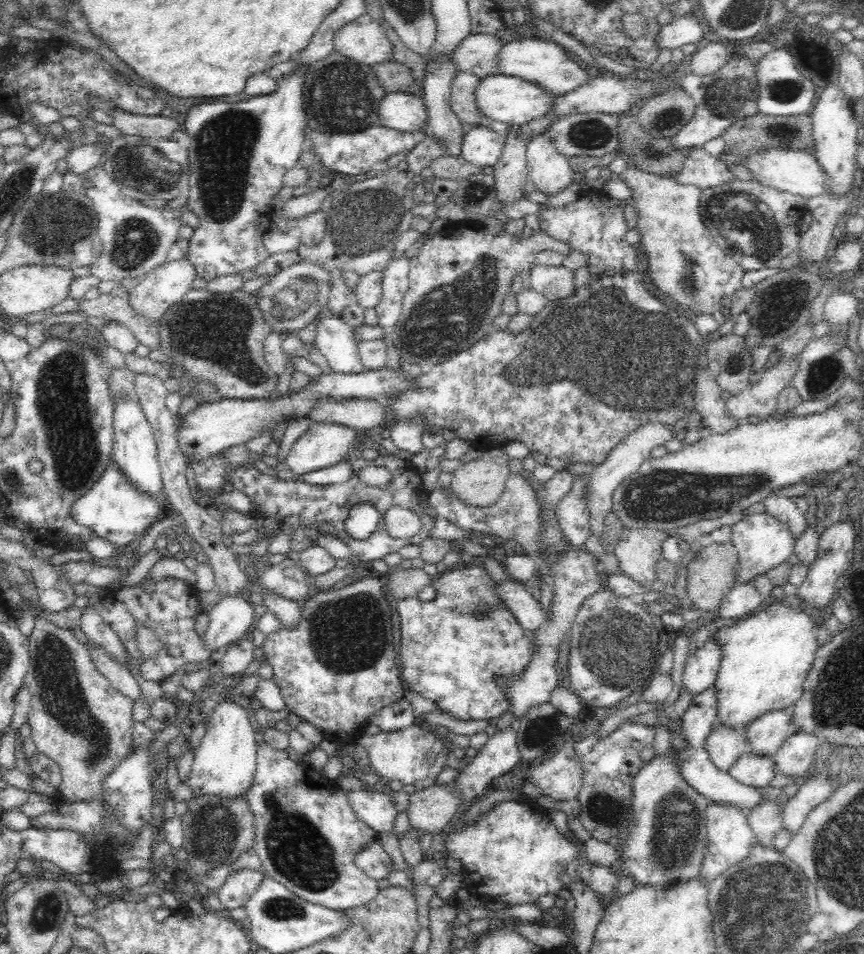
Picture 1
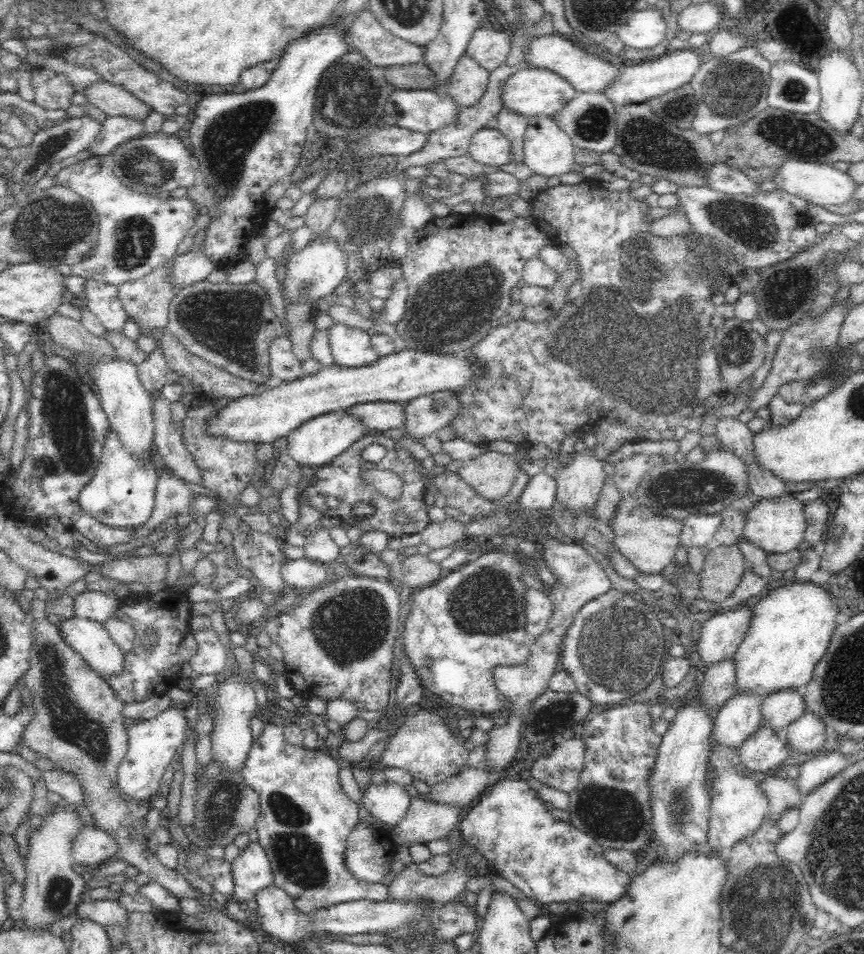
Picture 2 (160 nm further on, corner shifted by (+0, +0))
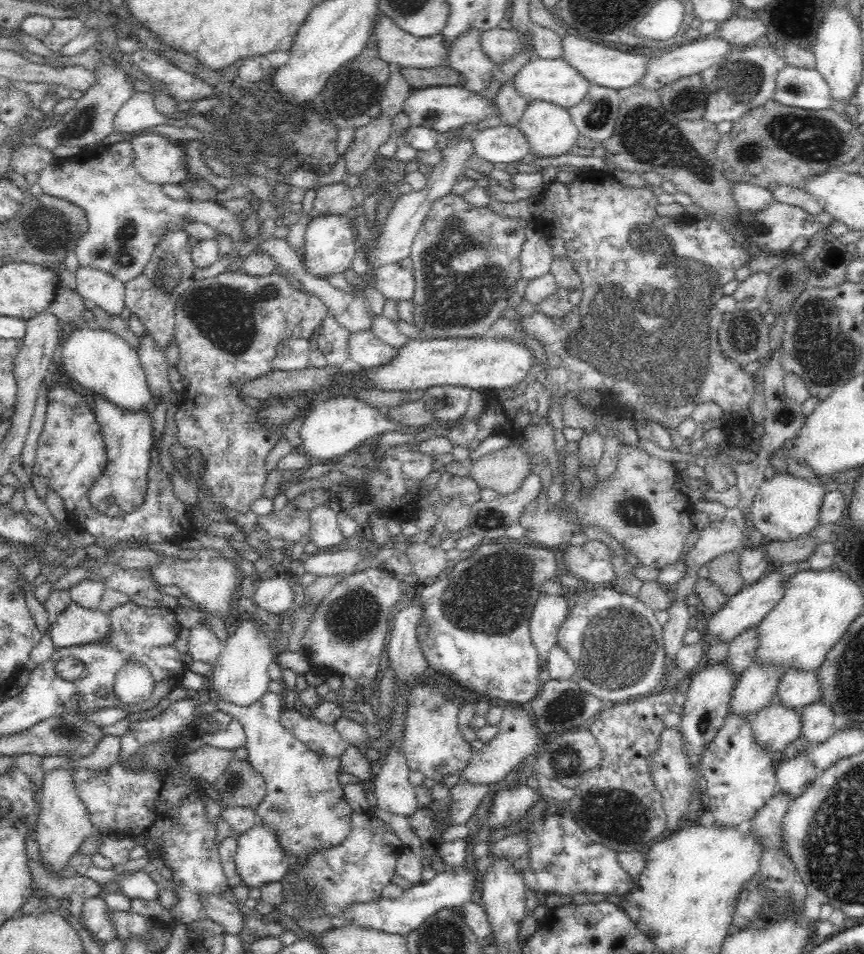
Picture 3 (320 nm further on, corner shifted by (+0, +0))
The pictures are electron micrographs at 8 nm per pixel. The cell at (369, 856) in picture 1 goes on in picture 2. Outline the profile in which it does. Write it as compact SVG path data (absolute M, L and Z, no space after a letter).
M359 819L348 834L344 863L356 880L380 883L390 870L392 855L396 851L397 845L387 827L370 826Z

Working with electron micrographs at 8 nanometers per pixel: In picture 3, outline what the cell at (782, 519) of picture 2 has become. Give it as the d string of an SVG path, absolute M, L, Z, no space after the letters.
M775 473L772 478L763 480L752 498L749 506L751 523L762 534L765 542L794 540L819 524L820 507L825 494L825 480L813 482L792 473Z

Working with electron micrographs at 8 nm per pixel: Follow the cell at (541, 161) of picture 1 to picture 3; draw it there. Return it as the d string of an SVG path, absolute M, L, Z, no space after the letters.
M528 100L519 123L532 154L561 156L570 152L580 134L566 108L547 100Z

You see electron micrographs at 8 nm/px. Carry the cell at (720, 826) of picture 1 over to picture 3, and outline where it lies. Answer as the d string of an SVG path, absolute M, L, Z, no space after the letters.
M729 712L716 736L706 744L700 754L698 764L701 776L707 782L710 796L705 810L716 824L743 826L751 824L757 810L763 807L777 790L776 768L773 766L772 752L756 742L751 720L753 717Z

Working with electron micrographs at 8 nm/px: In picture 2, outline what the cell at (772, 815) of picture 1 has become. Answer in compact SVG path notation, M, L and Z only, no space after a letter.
M772 775L761 777L760 788L768 797L768 816L772 820L779 820L788 807L800 807L802 794L798 790L797 780L788 781L784 776Z

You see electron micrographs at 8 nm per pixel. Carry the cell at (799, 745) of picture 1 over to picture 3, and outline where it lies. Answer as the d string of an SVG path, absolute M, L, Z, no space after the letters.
M822 698L808 704L800 713L801 742L809 747L828 740L837 729L834 711Z

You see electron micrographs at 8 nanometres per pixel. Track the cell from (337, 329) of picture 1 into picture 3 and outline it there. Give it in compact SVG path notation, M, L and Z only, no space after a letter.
M371 330L349 334L349 363L358 364L364 369L384 366L397 355L399 348L380 340Z

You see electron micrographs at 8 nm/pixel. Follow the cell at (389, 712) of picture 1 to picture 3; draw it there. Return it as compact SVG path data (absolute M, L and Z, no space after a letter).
M411 603L401 609L393 618L392 632L388 644L388 657L396 675L396 681L410 683L429 668L416 639L416 628L421 618L420 607Z

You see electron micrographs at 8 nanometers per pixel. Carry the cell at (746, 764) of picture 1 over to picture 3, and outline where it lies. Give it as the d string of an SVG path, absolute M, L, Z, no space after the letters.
M774 699L769 706L763 707L751 720L753 733L758 744L763 744L769 752L780 752L792 742L801 741L801 713L784 707L780 700Z

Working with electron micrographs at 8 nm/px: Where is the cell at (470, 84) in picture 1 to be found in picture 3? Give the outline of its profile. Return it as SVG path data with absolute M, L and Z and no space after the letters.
M468 28L460 32L450 44L447 65L465 78L463 87L470 92L480 92L493 79L497 64L488 58L480 44L482 30Z

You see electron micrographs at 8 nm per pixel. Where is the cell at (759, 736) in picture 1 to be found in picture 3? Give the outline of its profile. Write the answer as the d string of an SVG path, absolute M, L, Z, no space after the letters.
M791 667L779 681L776 699L780 700L784 707L801 712L808 704L822 697L818 671L802 671Z

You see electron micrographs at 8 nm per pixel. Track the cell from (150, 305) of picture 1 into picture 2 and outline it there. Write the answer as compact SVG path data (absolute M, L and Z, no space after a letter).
M199 229L194 236L194 242L189 251L176 255L172 265L172 281L180 289L207 280L216 264L204 254L202 245L206 240L206 232Z

